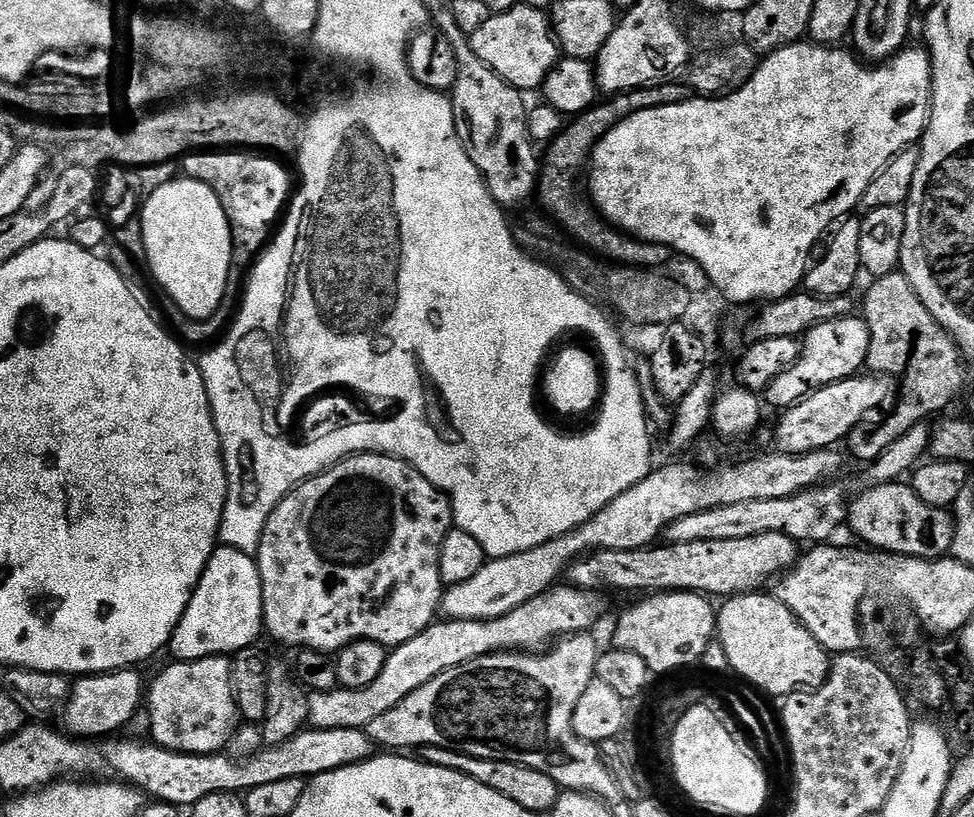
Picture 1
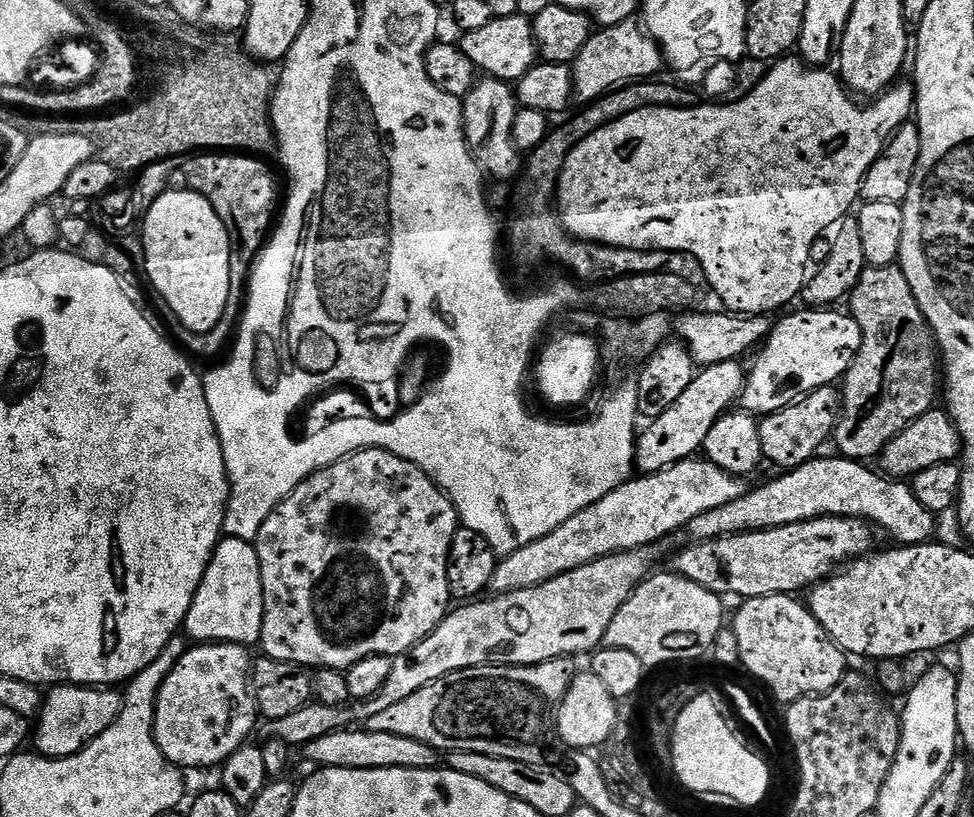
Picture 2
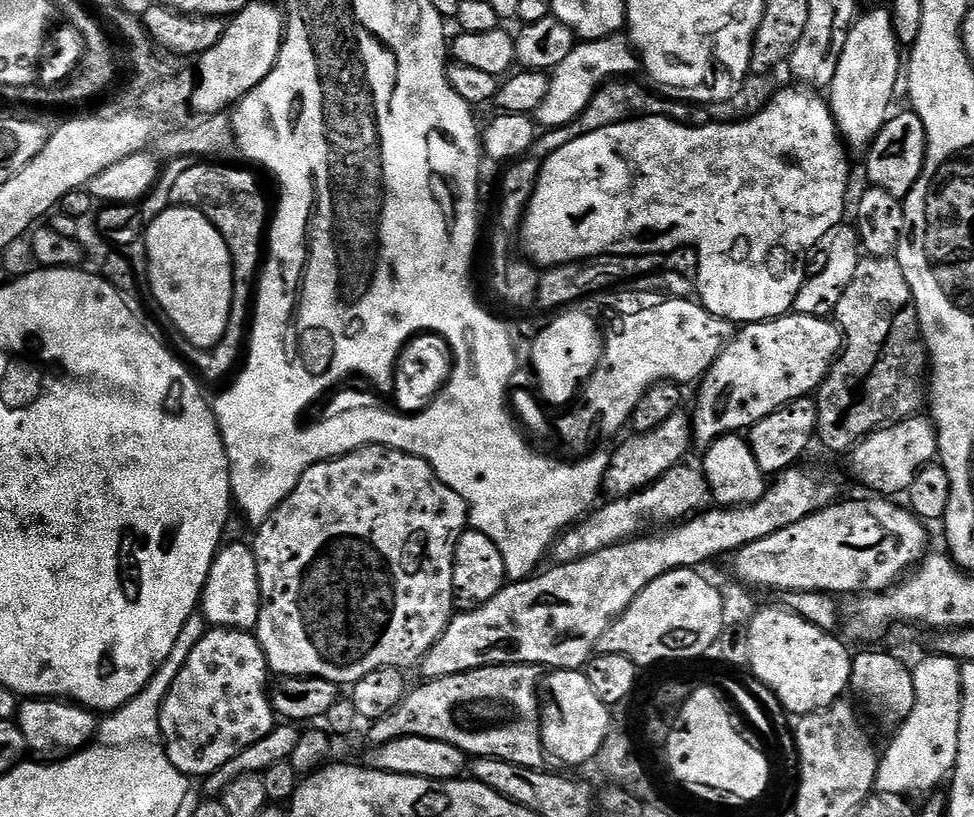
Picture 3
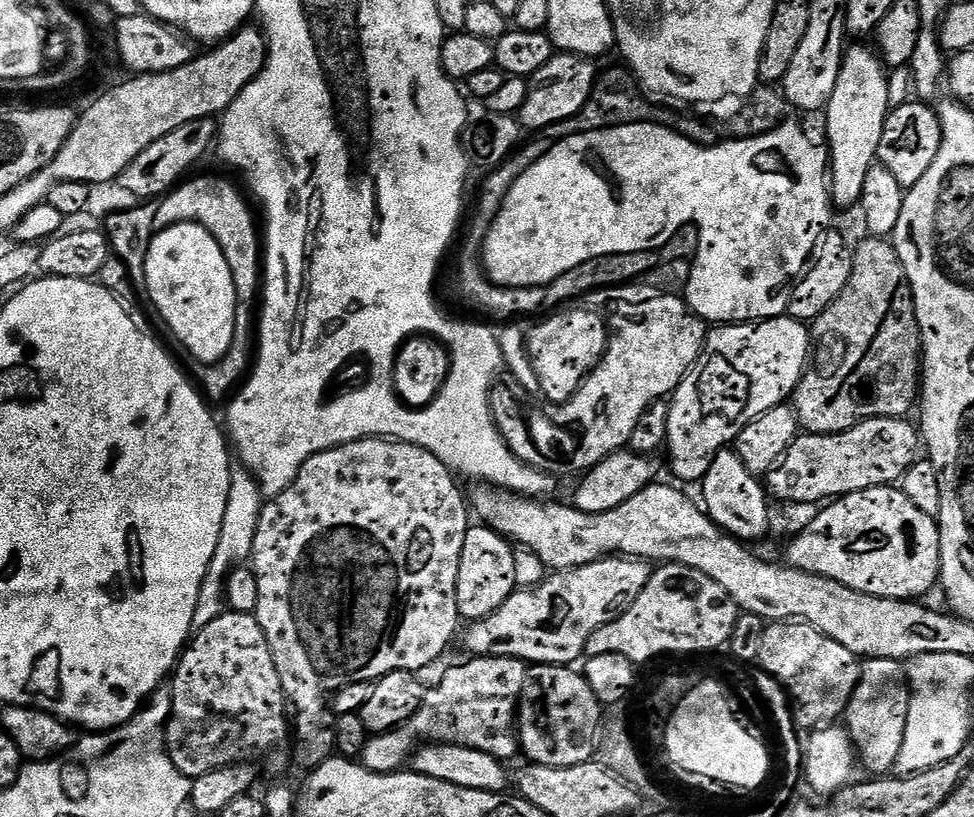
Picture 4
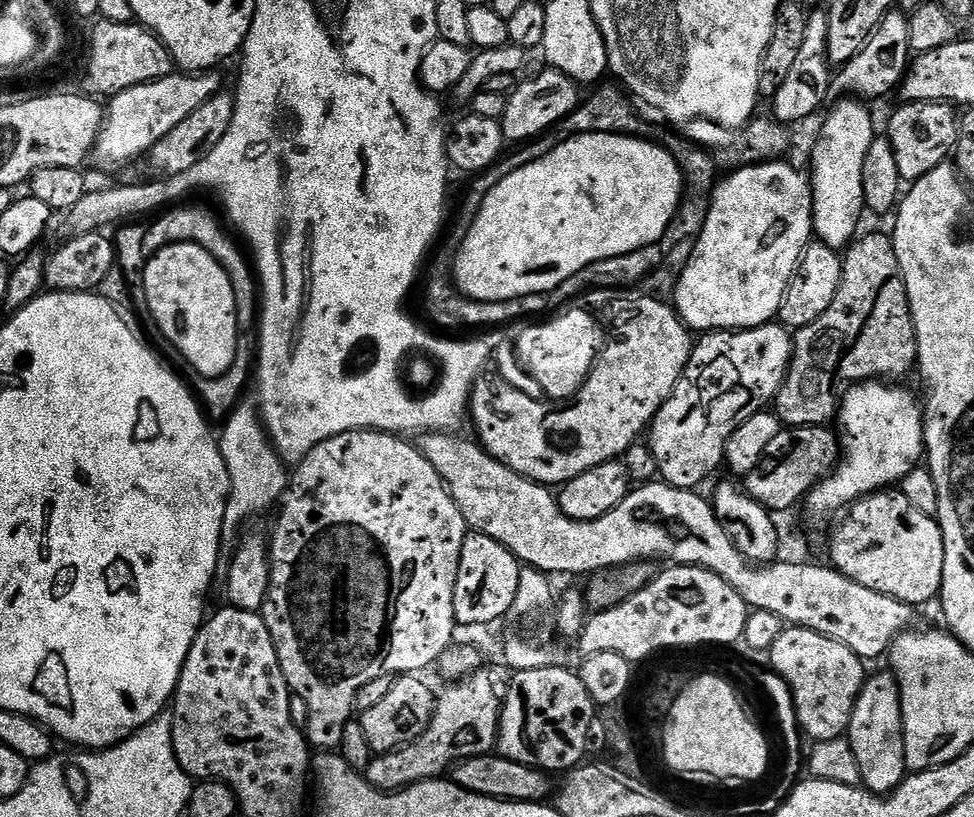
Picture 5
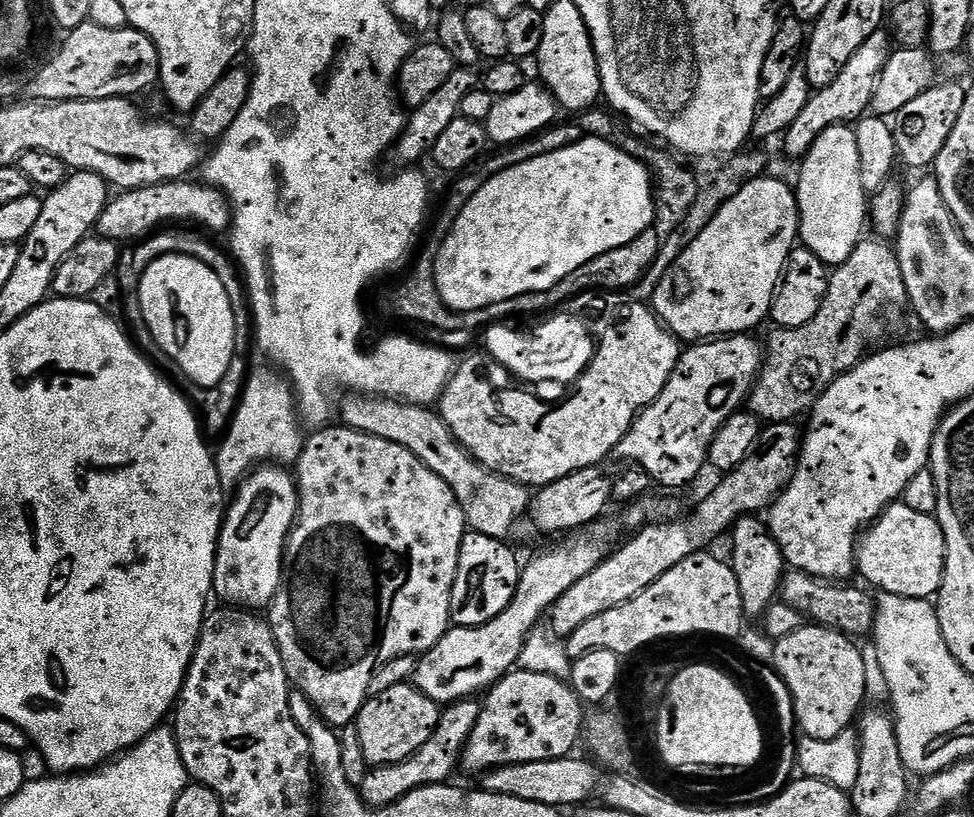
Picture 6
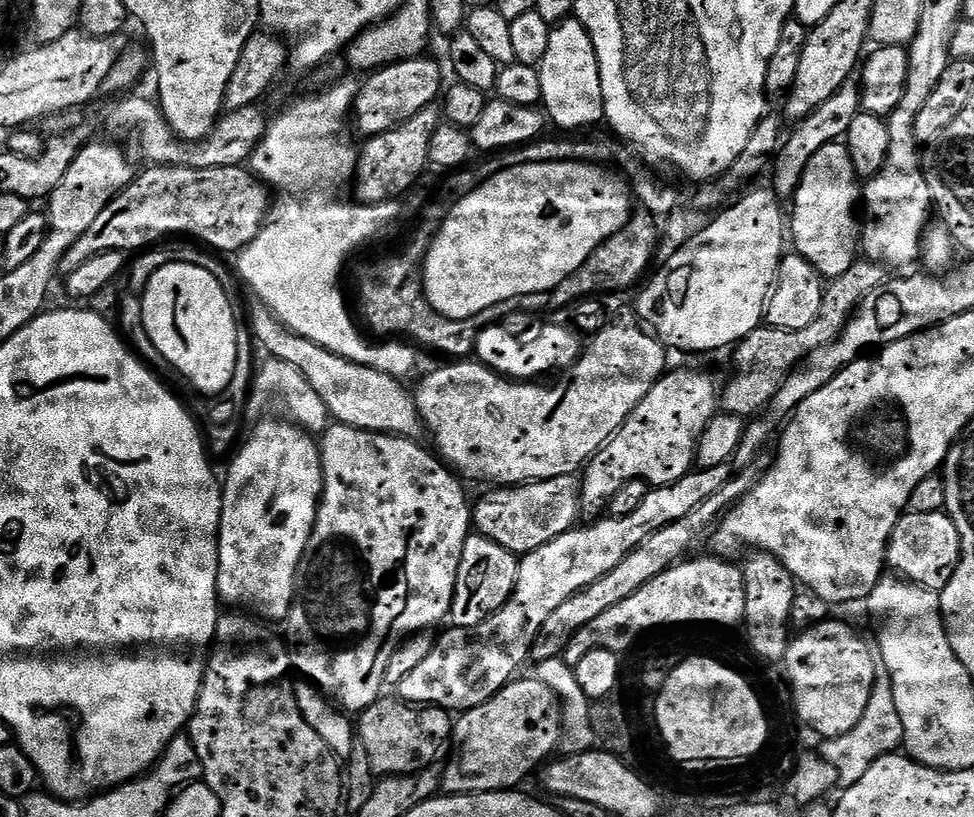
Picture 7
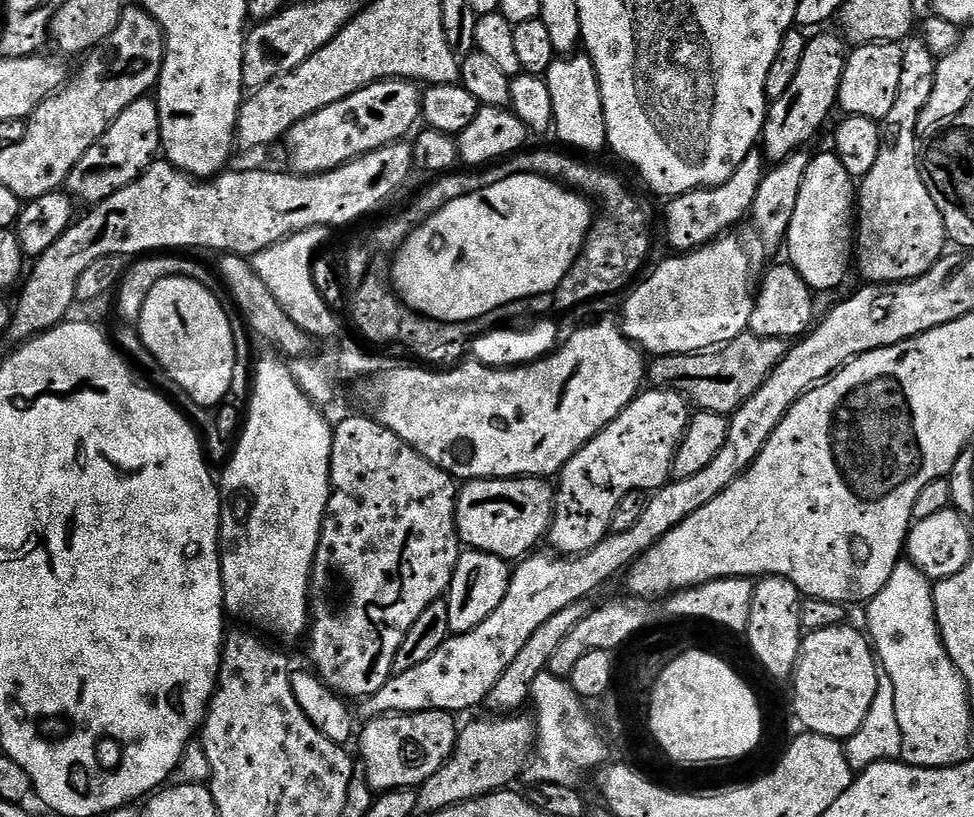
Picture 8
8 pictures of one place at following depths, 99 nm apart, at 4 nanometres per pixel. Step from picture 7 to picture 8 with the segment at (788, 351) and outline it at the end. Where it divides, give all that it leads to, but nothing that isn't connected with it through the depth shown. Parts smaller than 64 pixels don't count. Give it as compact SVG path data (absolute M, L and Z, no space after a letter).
M743 332L728 344L715 350L691 352L685 356L658 356L647 365L646 380L651 387L668 388L687 398L697 409L731 414L755 394L758 386L782 362L789 345L778 338L762 338L753 332Z

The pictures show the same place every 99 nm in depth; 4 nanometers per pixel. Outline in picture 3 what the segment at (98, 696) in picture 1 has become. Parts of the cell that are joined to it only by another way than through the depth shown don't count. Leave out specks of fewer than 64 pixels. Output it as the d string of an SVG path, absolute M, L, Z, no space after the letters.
M59 698L21 699L16 709L15 721L26 738L29 753L44 762L64 760L75 752L82 752L98 736L97 713L91 708Z

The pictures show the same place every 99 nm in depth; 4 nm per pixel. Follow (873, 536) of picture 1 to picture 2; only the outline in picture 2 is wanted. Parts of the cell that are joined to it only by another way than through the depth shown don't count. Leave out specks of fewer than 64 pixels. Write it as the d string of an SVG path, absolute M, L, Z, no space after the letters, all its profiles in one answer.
M839 454L832 456L817 455L807 460L802 466L789 468L777 484L768 484L765 488L753 487L742 498L734 498L734 502L726 502L726 506L718 506L706 514L698 514L686 526L692 531L697 541L716 540L719 536L736 536L740 532L765 532L778 526L790 526L798 522L816 520L820 516L848 516L852 520L863 520L869 525L881 528L893 536L900 546L909 544L927 544L936 535L937 513L926 510L918 502L911 487L903 479L889 478L879 471L871 472L867 463L848 460Z

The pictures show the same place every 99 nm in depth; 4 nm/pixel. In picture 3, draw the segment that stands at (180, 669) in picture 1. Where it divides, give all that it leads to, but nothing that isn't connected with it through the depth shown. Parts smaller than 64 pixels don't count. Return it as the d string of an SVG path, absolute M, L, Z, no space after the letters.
M213 627L202 642L190 650L190 658L186 666L182 666L182 674L174 678L174 686L170 686L170 694L160 711L160 735L170 762L189 778L203 778L218 766L226 766L234 754L242 754L244 748L262 742L278 724L269 692L268 659L255 635L242 628Z

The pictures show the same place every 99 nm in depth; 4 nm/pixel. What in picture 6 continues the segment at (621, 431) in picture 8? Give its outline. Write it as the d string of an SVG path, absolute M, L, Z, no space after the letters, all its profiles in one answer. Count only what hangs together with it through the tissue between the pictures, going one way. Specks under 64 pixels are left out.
M737 334L707 342L696 342L685 347L662 394L658 394L656 401L636 417L632 428L616 447L615 455L621 456L624 462L644 467L653 481L664 488L680 488L683 484L690 483L708 464L708 451L710 442L714 442L714 434L718 434L720 427L735 412L745 407L747 398L752 393L752 386L760 375L762 348L761 345L756 345L752 338L748 334Z

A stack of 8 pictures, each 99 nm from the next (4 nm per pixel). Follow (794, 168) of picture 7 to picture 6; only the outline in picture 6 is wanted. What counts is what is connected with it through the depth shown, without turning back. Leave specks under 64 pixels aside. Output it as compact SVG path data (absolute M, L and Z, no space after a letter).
M887 31L870 34L870 38L866 38L866 42L862 42L862 46L858 46L857 52L850 57L850 62L846 62L842 74L838 74L830 86L815 89L805 108L798 113L798 118L794 118L794 122L790 122L788 129L782 133L785 154L803 158L810 146L814 146L822 130L830 130L830 126L839 124L852 126L863 116L869 115L874 102L874 90L878 90L878 78L882 78L882 70L886 70L886 62L893 51L894 40Z

